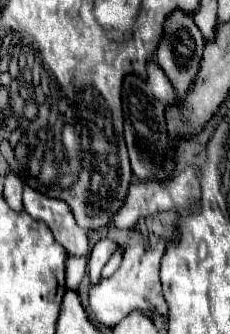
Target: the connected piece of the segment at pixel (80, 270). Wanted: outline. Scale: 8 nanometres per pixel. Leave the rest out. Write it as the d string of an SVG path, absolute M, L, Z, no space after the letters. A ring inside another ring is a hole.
M68 255L65 264L65 285L69 290L75 290L87 272L88 259L86 256Z

